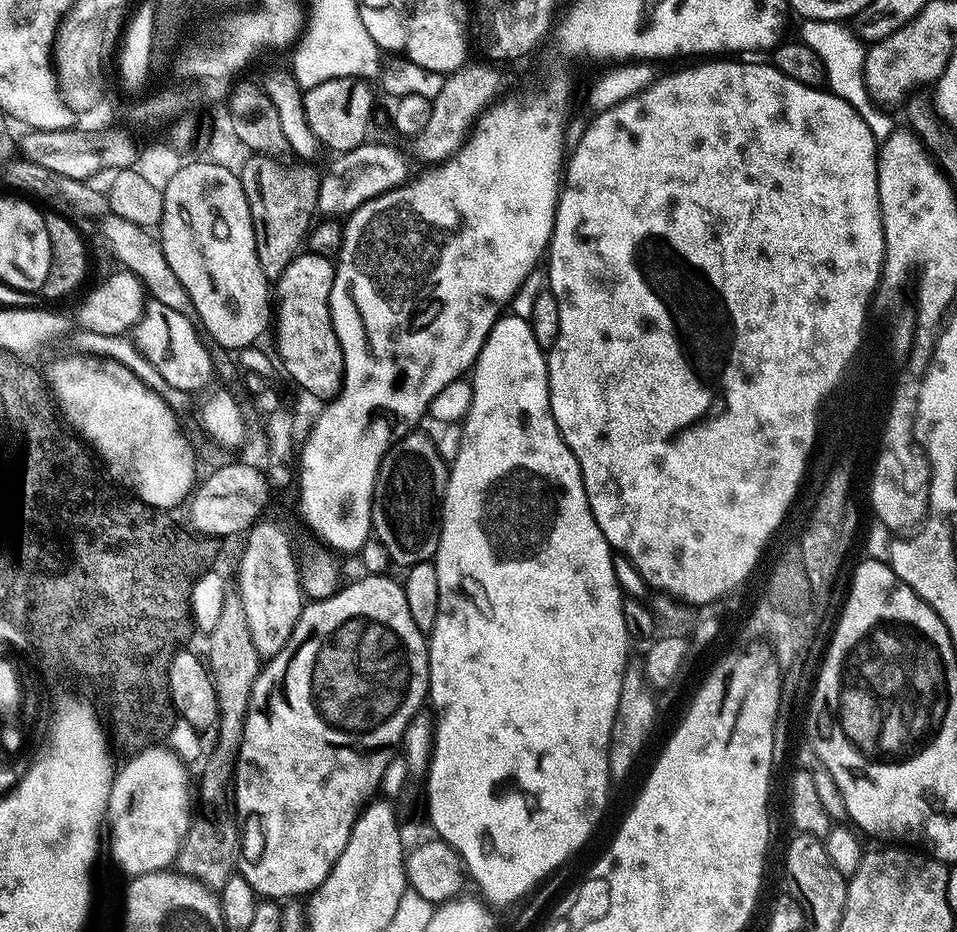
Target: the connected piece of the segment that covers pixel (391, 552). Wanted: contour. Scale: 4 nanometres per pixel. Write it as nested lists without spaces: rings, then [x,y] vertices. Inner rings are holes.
[[[413,430],[403,436],[384,456],[378,470],[372,499],[372,532],[375,539],[385,547],[393,565],[411,566],[431,561],[438,550],[440,541],[440,505],[444,502],[444,491],[448,485],[449,465],[440,457],[436,444],[421,430]]]

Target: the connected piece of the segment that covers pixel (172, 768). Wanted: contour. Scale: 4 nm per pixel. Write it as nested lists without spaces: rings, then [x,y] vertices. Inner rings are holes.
[[[157,746],[155,748],[147,748],[142,750],[137,756],[129,756],[123,761],[125,764],[119,765],[118,771],[112,777],[112,789],[110,790],[110,798],[108,799],[108,811],[106,813],[106,840],[112,843],[112,860],[125,872],[125,877],[131,878],[141,876],[142,874],[150,874],[151,872],[162,872],[171,869],[176,863],[176,855],[182,846],[182,842],[186,838],[188,828],[194,821],[192,815],[192,800],[194,804],[194,796],[188,793],[188,770],[189,765],[182,761],[179,756],[168,746]]]

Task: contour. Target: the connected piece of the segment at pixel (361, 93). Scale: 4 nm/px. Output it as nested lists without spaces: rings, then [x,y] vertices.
[[[356,76],[331,78],[304,92],[304,109],[306,122],[310,130],[320,139],[326,149],[333,148],[339,154],[354,150],[369,139],[368,123],[372,120],[372,87],[373,85]]]

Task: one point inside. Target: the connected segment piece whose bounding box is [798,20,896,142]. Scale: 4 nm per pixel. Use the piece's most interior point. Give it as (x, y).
(843, 53)

